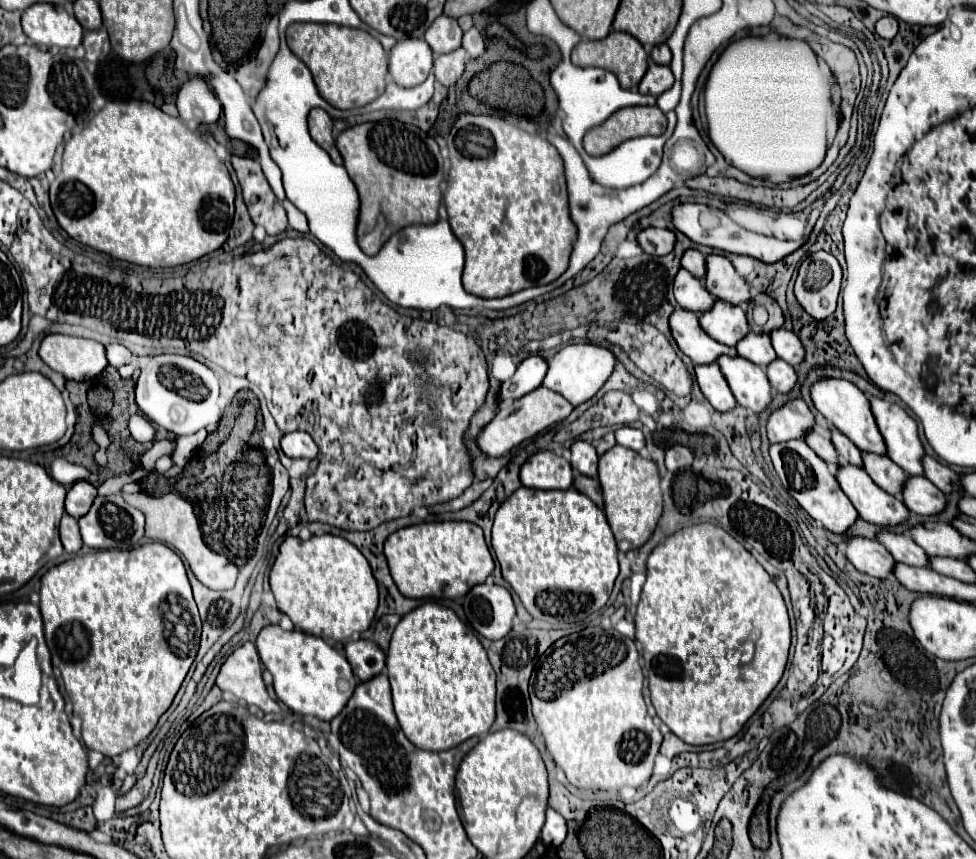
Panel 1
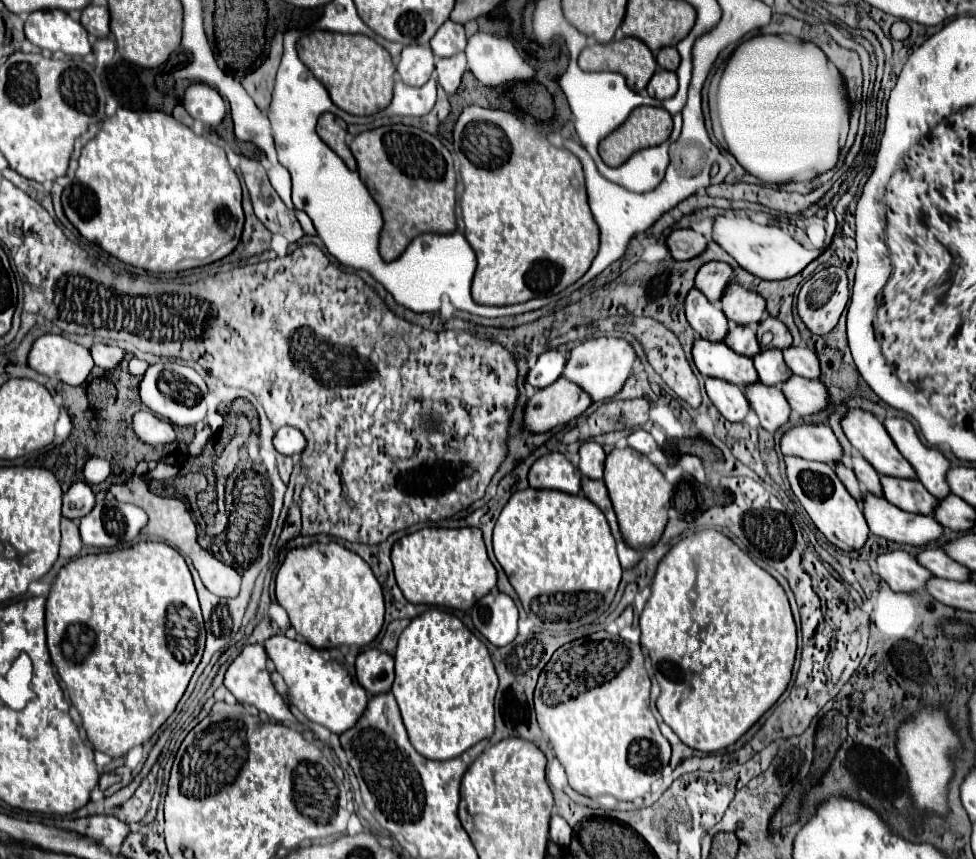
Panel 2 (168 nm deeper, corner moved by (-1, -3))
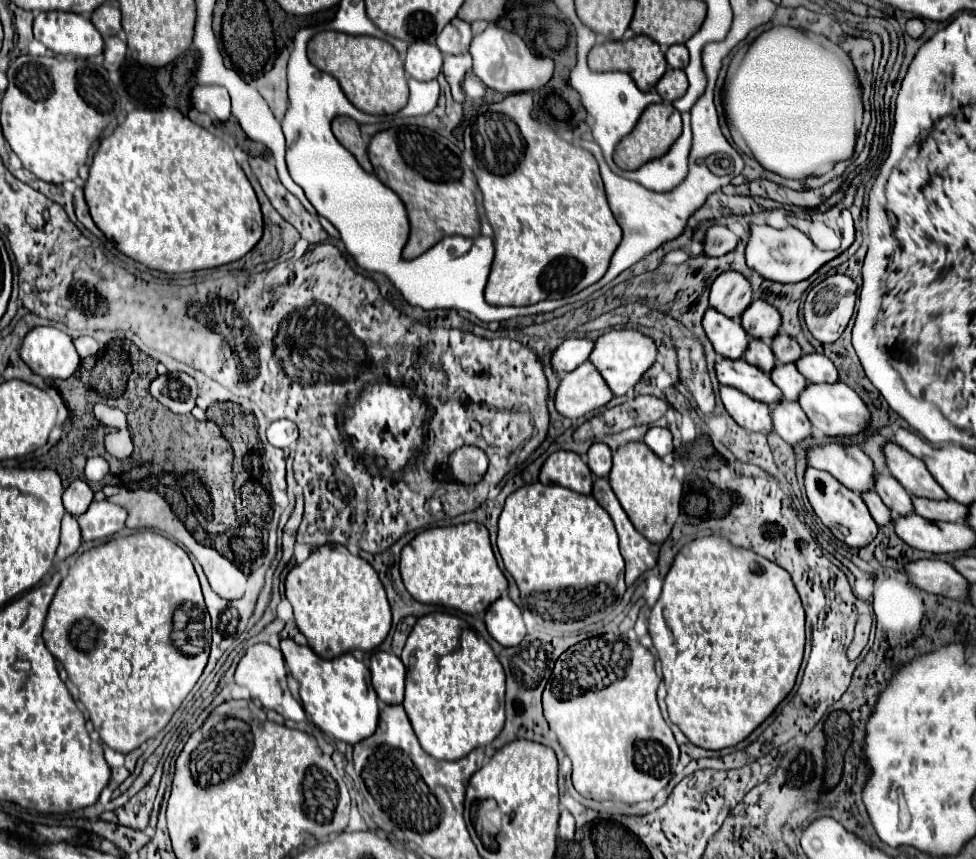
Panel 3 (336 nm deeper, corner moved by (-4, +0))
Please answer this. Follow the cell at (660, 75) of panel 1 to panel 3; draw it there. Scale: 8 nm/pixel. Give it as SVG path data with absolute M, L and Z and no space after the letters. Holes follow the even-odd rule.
M668 69L664 73L664 77L658 81L656 85L660 97L666 101L666 103L672 103L676 99L680 99L686 89L688 89L688 79L686 79L686 73L682 69Z

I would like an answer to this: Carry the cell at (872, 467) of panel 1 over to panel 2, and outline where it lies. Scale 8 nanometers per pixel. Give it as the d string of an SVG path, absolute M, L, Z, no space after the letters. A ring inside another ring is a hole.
M881 476L881 486L883 486L885 498L905 512L931 516L939 504L939 500L931 496L919 480Z

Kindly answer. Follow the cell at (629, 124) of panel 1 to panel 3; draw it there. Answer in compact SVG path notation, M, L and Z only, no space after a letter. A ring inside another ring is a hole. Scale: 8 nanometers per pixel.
M672 103L648 105L644 109L644 113L640 115L636 127L624 139L620 139L620 143L616 145L616 149L614 149L614 163L620 169L628 169L628 171L638 169L646 161L664 155L680 133L682 133L682 119L680 119L680 113L672 107Z

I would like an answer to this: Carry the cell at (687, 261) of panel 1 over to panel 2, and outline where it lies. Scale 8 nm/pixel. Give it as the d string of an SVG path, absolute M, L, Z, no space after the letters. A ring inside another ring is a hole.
M707 262L695 278L695 288L701 290L709 302L719 302L725 288L733 282L733 268L725 262Z

